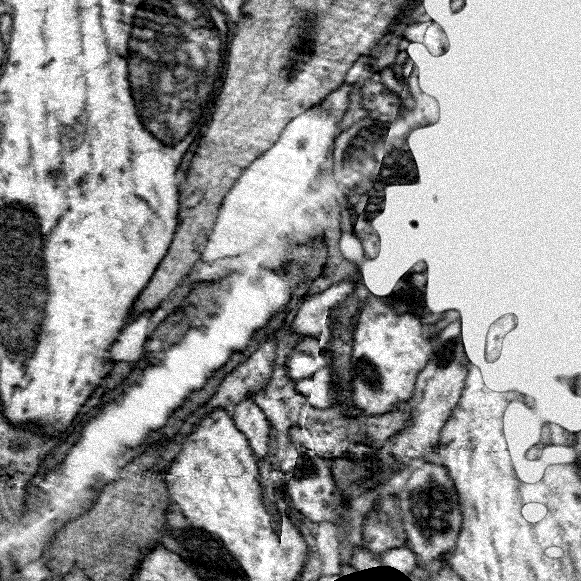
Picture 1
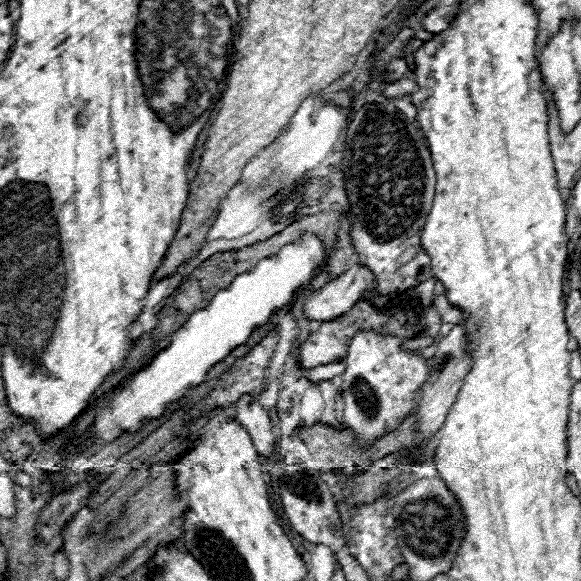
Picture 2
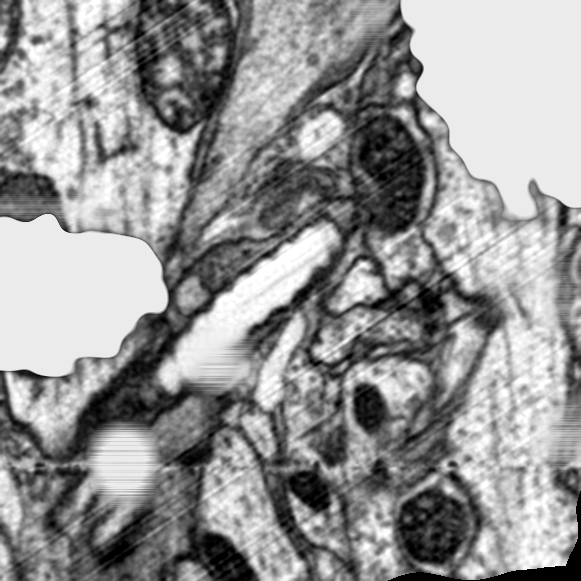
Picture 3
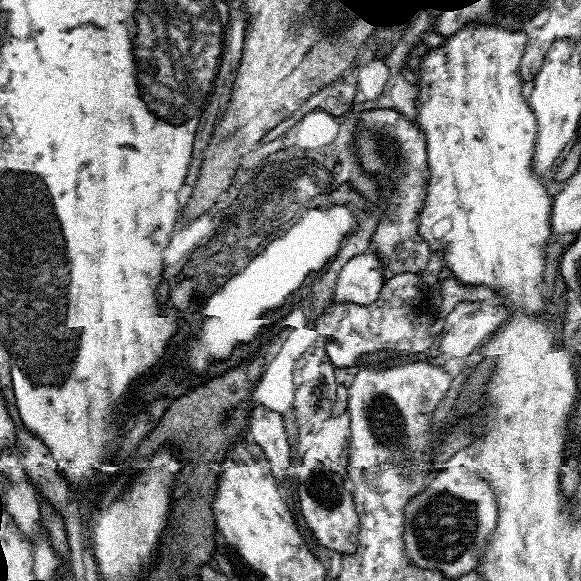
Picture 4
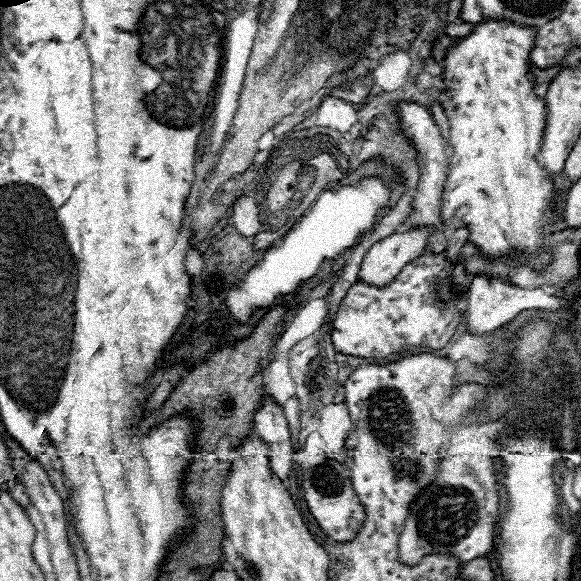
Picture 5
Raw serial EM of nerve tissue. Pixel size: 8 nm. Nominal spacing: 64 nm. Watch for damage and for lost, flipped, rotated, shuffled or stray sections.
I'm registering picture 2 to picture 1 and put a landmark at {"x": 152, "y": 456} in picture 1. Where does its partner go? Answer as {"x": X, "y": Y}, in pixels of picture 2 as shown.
{"x": 151, "y": 448}

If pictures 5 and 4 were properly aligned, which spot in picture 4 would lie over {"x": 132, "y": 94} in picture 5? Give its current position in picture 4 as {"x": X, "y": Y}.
{"x": 131, "y": 82}

